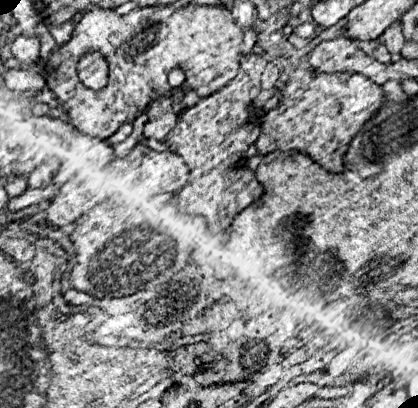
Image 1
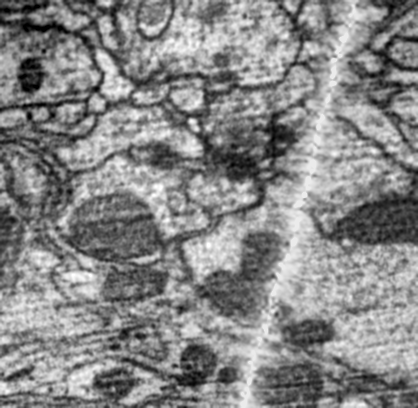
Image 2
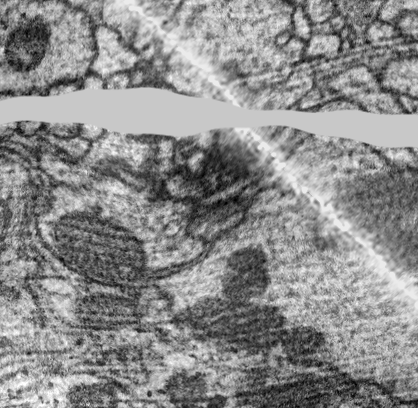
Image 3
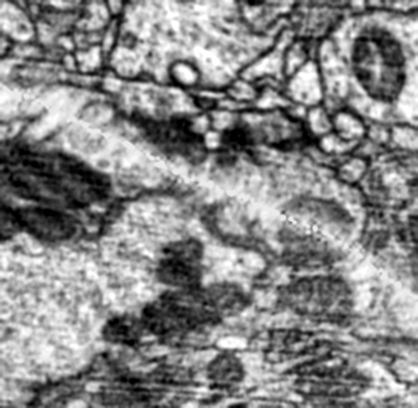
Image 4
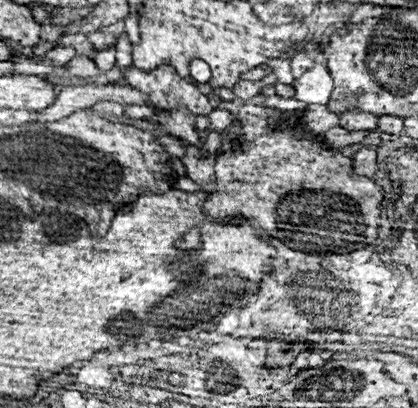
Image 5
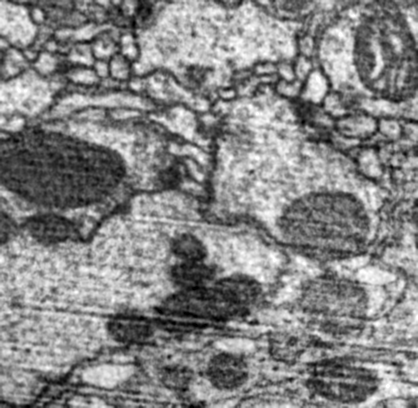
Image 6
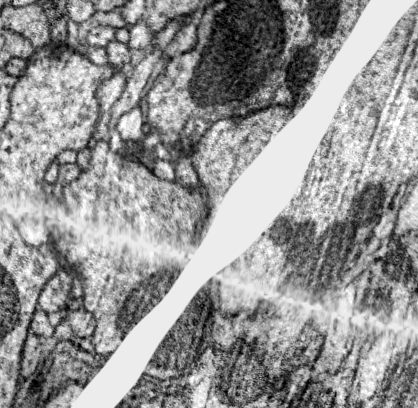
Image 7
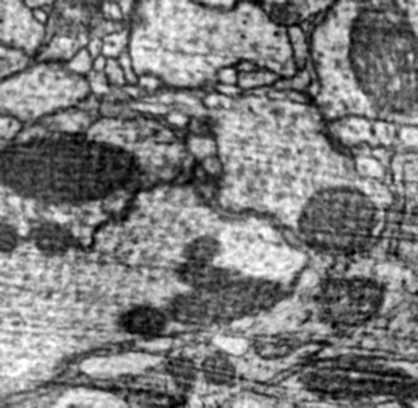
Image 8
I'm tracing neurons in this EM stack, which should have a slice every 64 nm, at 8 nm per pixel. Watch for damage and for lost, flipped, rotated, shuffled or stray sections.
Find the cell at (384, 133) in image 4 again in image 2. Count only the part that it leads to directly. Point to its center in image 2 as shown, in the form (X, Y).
(38, 114)

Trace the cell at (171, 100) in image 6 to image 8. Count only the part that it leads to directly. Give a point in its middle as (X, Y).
(148, 82)

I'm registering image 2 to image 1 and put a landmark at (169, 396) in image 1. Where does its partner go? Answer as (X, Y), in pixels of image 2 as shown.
(104, 359)

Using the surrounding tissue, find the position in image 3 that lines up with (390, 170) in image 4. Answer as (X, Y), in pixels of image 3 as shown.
(13, 161)

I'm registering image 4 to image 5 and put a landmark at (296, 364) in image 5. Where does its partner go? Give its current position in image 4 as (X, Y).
(305, 356)

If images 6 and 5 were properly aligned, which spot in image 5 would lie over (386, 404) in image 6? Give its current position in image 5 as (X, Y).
(385, 401)

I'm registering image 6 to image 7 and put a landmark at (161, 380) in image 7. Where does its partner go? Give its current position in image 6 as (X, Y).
(382, 230)

